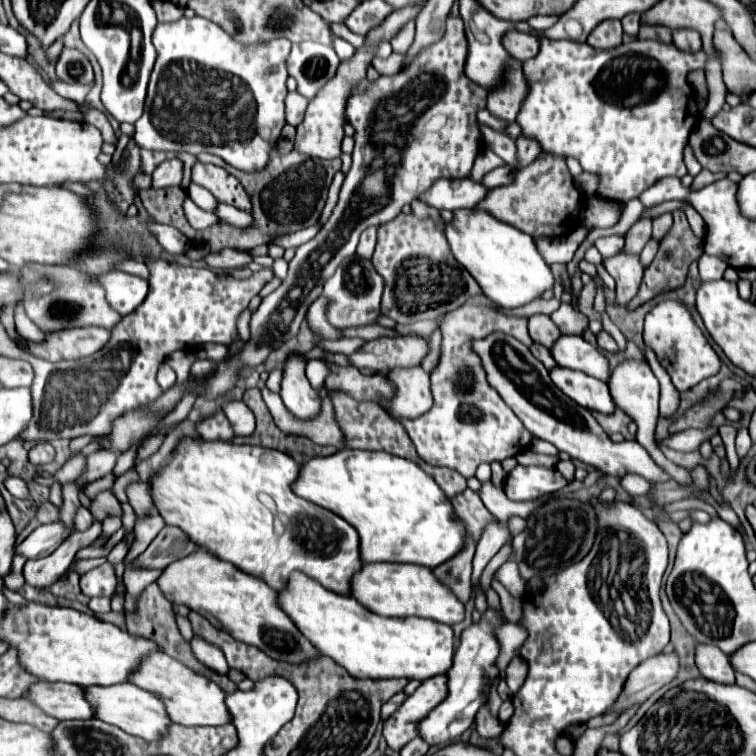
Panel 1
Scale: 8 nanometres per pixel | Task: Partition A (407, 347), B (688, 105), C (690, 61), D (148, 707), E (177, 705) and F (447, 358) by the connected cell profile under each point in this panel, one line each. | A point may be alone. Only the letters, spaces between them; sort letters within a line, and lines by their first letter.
A
B C
D
E
F

